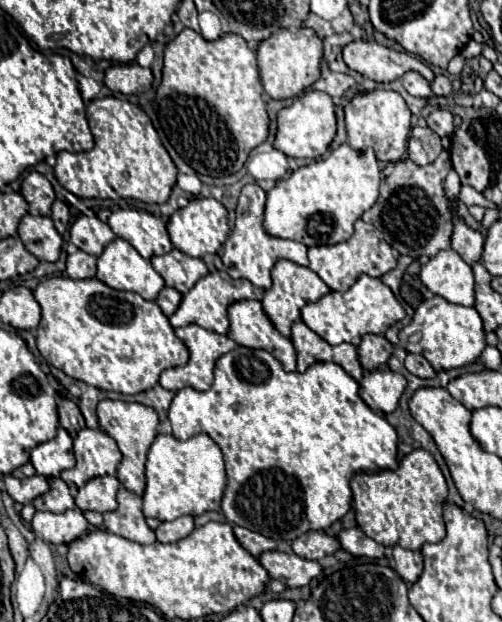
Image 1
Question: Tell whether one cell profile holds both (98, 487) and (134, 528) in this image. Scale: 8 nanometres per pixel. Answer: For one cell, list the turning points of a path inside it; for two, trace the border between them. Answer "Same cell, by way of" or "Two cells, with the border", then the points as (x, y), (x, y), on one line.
Two cells, with the border (103, 515), (105, 512), (110, 512), (114, 509), (117, 509), (116, 497), (121, 484)

